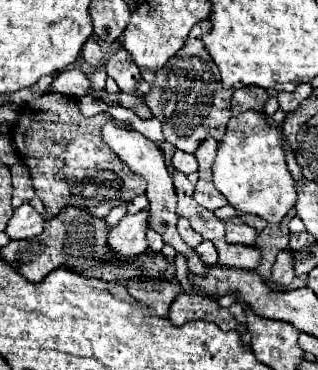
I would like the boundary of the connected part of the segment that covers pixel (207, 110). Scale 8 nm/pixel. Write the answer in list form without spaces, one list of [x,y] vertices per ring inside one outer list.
[[[207,20],[197,24],[187,36],[187,44],[179,50],[179,56],[171,58],[167,66],[157,72],[153,90],[143,98],[151,108],[153,116],[163,124],[163,136],[177,150],[195,152],[207,136],[223,136],[231,118],[231,96],[233,90],[225,90],[219,80],[219,70],[207,50],[203,48],[201,36],[207,30]]]

